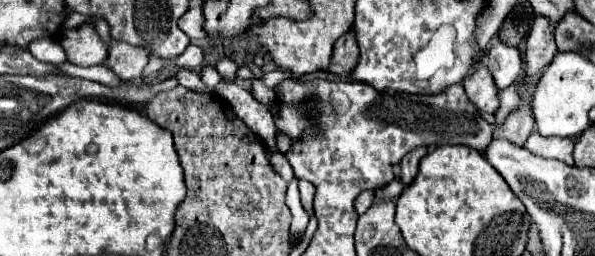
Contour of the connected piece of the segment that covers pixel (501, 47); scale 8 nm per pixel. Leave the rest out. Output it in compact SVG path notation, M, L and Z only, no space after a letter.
M495 42L487 50L485 64L491 70L499 90L511 86L523 72L523 56L521 56L519 48L503 44L503 42Z

